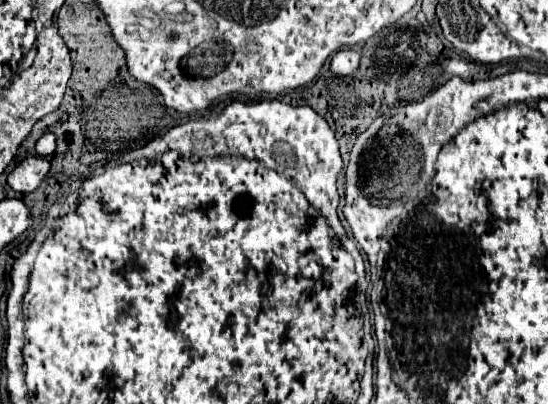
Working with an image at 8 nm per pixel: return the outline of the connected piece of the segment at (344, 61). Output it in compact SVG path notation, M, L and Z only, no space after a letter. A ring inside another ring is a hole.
M339 50L331 60L331 70L337 76L349 76L359 68L359 52L357 50Z

